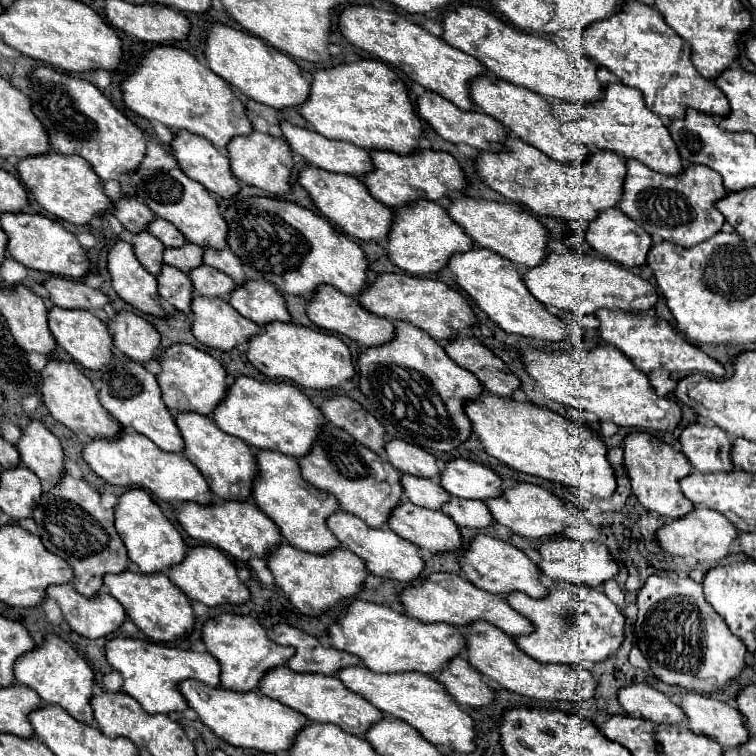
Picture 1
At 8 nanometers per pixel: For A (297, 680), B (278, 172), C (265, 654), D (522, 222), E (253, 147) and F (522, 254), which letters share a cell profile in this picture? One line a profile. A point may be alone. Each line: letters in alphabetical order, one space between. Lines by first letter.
A
B E
C
D F

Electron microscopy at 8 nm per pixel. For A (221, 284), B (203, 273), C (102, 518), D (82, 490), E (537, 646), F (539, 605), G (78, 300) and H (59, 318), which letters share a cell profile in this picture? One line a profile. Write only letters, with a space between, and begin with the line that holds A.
A B
C D
E F
G
H

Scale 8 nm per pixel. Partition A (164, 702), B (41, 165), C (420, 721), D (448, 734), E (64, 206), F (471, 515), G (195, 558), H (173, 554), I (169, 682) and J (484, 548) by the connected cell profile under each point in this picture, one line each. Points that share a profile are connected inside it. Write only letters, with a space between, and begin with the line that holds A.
A I
B E
C D
F
G
H
J

